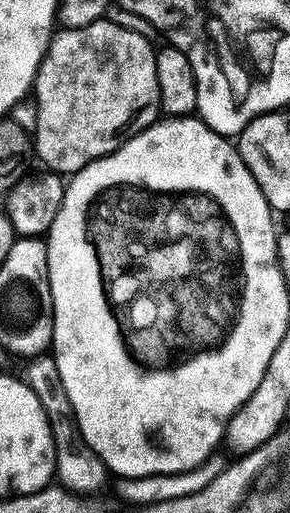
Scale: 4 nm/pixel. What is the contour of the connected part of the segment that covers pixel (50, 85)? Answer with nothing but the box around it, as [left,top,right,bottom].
[34,17,161,177]

